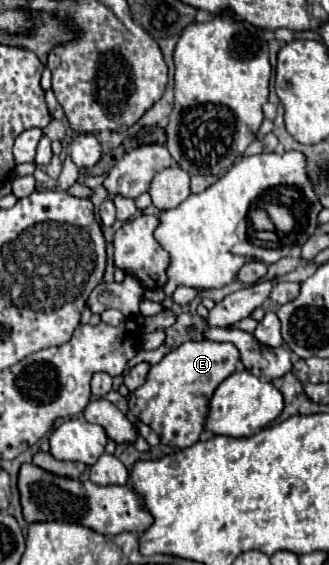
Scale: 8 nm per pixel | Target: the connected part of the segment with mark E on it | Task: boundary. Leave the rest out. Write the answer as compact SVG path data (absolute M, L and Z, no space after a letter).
M184 342L150 368L146 384L142 384L130 394L128 408L160 436L162 444L172 444L174 448L188 448L200 440L200 434L206 426L212 394L234 372L238 356L240 354L236 346L228 342Z

